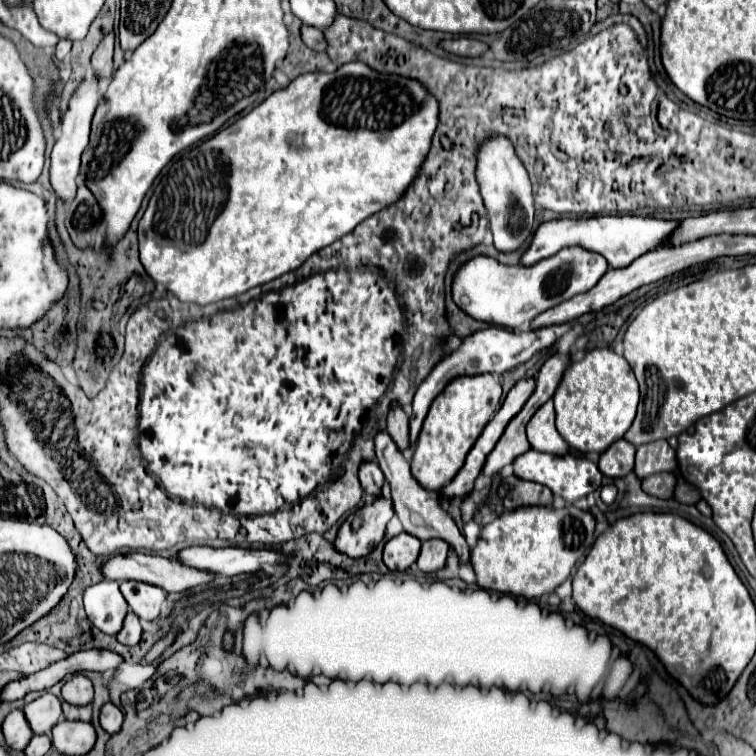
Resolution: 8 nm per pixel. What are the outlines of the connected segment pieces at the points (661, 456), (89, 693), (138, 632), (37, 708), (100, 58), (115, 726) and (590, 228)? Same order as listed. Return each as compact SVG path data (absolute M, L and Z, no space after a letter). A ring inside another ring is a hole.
M664 439L640 445L636 449L634 473L638 475L638 479L646 479L652 473L672 471L674 467L676 467L676 453Z
M82 673L72 675L72 679L66 681L62 687L62 697L64 697L64 701L68 701L72 705L80 705L80 707L92 703L92 697L94 697L92 681Z
M128 613L126 619L124 619L124 627L122 631L116 635L116 639L122 643L122 645L128 645L128 647L134 647L140 643L142 639L142 627L140 627L140 621L134 613Z
M44 693L24 707L24 715L36 735L50 735L52 727L64 719L62 701L52 693Z
M108 33L92 55L92 73L96 73L96 77L100 79L112 75L112 49L114 49L114 33Z
M106 703L102 707L100 725L106 729L106 733L110 733L110 735L118 733L120 727L122 727L122 721L124 721L124 715L122 715L122 711L114 703Z
M608 215L608 217L580 217L580 219L558 219L542 223L532 237L532 245L520 257L520 265L534 265L540 259L546 259L570 245L582 245L590 251L600 253L612 267L626 267L636 257L644 255L662 245L666 237L670 237L672 229L678 221L664 221L652 217L638 217L638 215Z

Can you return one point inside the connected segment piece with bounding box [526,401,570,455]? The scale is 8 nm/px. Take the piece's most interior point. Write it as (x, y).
(542, 433)

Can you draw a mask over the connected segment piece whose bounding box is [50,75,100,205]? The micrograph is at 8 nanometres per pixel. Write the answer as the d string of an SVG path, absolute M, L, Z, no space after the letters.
M88 75L80 83L76 95L70 99L70 105L66 109L64 121L60 125L58 139L56 139L52 155L50 155L50 185L52 185L54 193L56 193L56 197L64 205L68 205L72 201L72 197L76 197L76 177L78 177L78 169L80 169L80 155L82 155L82 151L88 145L90 121L92 121L94 109L98 105L98 99L100 99L100 83L98 83L98 79L94 75Z

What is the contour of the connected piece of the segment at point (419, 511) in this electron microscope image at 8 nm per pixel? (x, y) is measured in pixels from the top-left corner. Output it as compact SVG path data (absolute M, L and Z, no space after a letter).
M380 431L374 437L374 445L376 445L376 461L382 469L382 473L386 475L390 489L392 489L392 501L394 501L394 511L404 527L406 533L418 537L420 541L428 541L428 539L444 539L460 557L460 561L468 561L470 557L470 547L464 539L464 535L460 533L460 529L456 527L454 519L444 511L444 507L440 505L438 495L430 489L424 489L422 485L418 485L416 477L410 471L410 461L406 459L404 453L400 453L400 449L396 449L396 443L392 443L392 437L388 437L388 431Z

